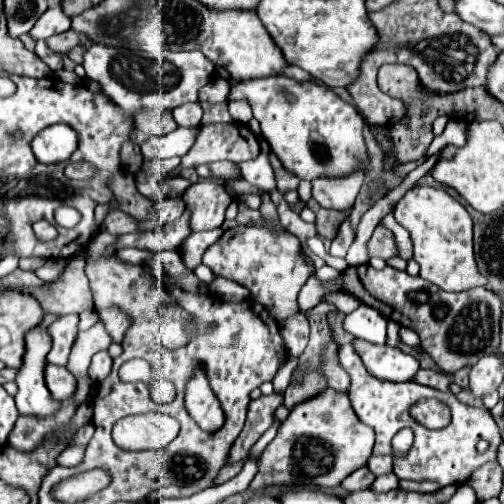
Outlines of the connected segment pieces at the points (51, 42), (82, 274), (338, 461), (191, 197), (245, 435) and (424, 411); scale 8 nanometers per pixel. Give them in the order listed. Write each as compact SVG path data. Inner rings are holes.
M70 29L70 31L64 31L64 33L52 35L46 43L48 43L48 47L50 47L52 51L66 55L72 47L76 47L76 43L80 43L80 45L88 45L90 41L88 41L86 35L82 35L82 33L74 31L74 29Z
M74 257L68 261L60 281L50 283L48 287L42 289L24 287L24 291L32 293L40 301L44 313L66 315L66 313L82 313L86 309L94 309L94 297L84 267L86 261Z
M326 387L316 397L310 397L290 409L290 415L286 421L280 423L278 435L270 441L270 445L264 449L260 461L258 461L258 473L248 485L248 491L258 493L264 487L272 485L288 485L292 489L302 487L336 487L350 471L356 471L358 467L366 465L370 459L370 451L374 445L374 431L358 421L354 415L354 409L350 405L350 399L346 393L340 393L336 389Z
M218 179L194 183L182 199L186 199L186 209L190 211L192 231L218 229L224 223L224 211L232 201L226 185Z
M284 393L262 395L260 399L250 401L246 425L244 425L240 437L234 441L234 447L230 449L228 463L234 463L234 461L240 461L240 459L248 457L250 447L272 427L272 423L274 423L274 411L282 403L284 403Z
M424 399L412 407L412 417L430 429L440 429L450 423L450 409L436 399Z

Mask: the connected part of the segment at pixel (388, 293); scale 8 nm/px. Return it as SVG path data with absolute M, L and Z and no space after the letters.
M370 265L350 267L338 279L338 287L356 295L362 303L378 309L386 319L414 329L424 351L440 369L448 373L474 365L482 355L496 353L500 349L502 301L490 289L478 287L460 293L446 293L440 287L426 283L422 277L408 275L406 271L398 271L394 267L376 271Z

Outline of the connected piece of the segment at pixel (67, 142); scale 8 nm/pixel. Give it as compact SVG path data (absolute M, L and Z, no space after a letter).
M50 125L32 141L32 151L42 163L66 161L76 149L78 133L68 125Z

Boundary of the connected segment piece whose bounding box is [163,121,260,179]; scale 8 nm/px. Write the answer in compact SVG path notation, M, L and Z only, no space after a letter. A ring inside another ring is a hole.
M220 123L220 125L202 125L200 135L194 147L184 155L180 165L163 179L179 176L185 168L195 168L202 163L212 161L250 161L260 153L258 139L244 123Z

